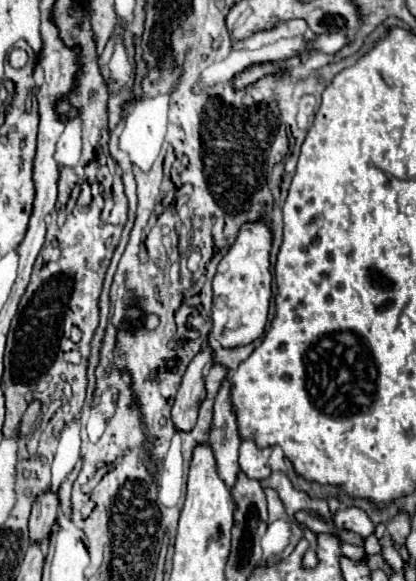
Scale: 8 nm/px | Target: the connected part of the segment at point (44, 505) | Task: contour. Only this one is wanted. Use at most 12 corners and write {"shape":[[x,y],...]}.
{"shape":[[47,491],[35,499],[29,539],[41,545],[57,519],[59,499]]}

